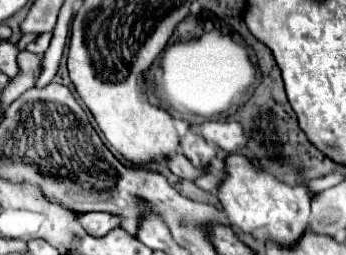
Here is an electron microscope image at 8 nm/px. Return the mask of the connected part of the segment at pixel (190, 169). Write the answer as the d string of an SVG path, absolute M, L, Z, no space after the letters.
M177 153L177 155L173 155L171 159L169 159L169 169L177 175L177 177L181 177L181 179L187 179L187 181L195 181L197 177L201 177L203 175L203 171L199 171L197 167L193 167L191 163L189 163L189 159L183 155L183 153Z

